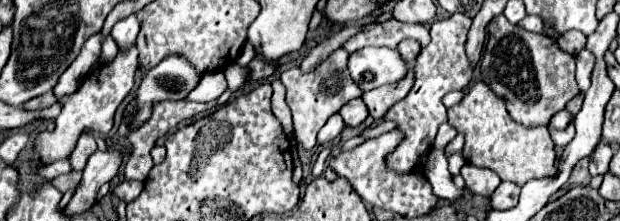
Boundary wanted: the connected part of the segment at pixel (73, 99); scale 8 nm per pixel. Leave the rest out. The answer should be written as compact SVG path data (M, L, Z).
M130 46L128 50L118 52L118 56L108 62L100 64L96 70L92 70L76 88L76 92L62 96L58 102L62 104L62 112L56 118L56 130L54 132L40 132L36 140L36 154L46 162L52 164L56 160L68 158L70 152L76 146L76 140L82 132L100 132L106 134L112 128L114 112L120 106L120 102L126 98L126 94L134 86L134 74L138 70L138 48Z

